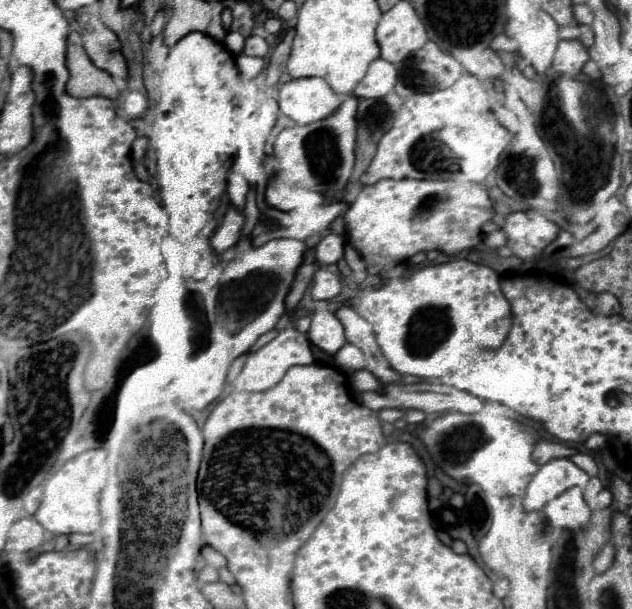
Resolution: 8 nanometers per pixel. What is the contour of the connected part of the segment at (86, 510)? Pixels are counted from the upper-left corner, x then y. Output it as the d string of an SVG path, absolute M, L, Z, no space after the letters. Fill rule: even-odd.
M91 449L67 461L45 485L45 497L35 513L35 519L53 535L95 533L99 529L99 495L105 487L105 449Z

